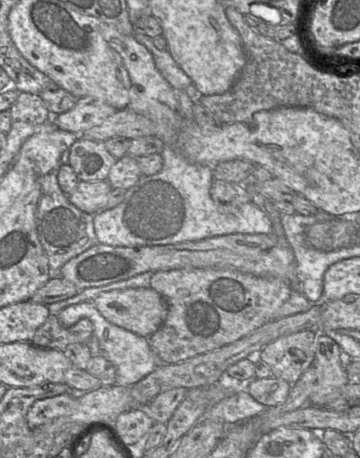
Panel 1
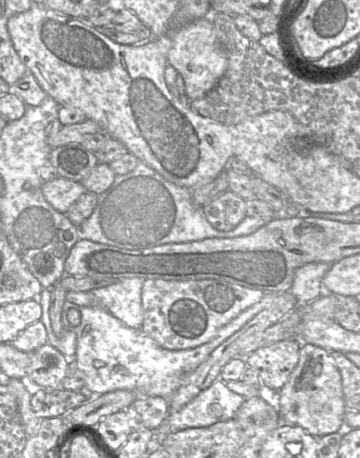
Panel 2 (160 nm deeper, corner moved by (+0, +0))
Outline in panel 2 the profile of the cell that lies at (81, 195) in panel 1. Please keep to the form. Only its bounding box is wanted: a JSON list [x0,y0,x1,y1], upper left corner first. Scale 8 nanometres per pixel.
[41,177,86,214]

